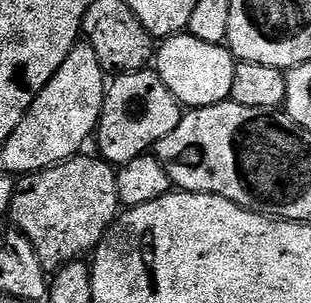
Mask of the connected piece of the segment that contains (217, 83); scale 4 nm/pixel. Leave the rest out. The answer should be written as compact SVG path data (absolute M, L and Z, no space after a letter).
M188 33L161 40L156 51L158 76L178 97L183 108L211 107L225 103L232 93L232 77L236 77L236 60L229 47L220 43L200 41Z

